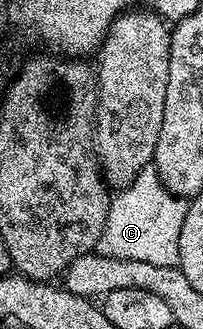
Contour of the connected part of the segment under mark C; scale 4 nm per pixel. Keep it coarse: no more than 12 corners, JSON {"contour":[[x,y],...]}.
{"contour":[[149,165],[112,196],[96,252],[178,266],[184,196]]}

